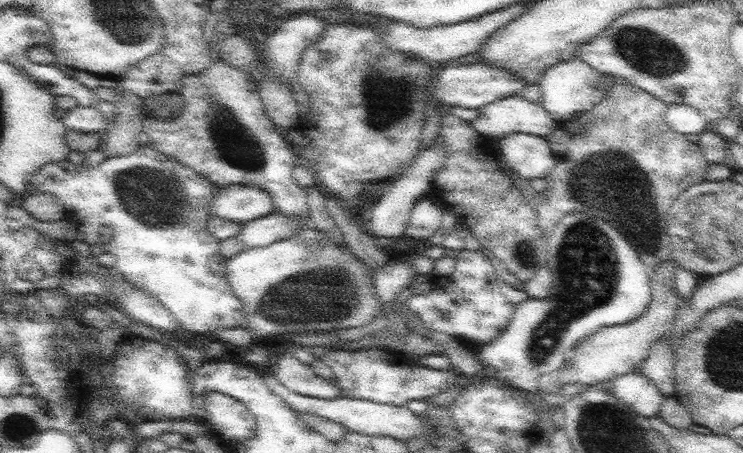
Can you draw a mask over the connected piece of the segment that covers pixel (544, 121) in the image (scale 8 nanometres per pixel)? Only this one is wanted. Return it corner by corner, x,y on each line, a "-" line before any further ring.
519,92
484,106
471,126
489,140
500,140
515,132
548,139
556,124
559,122
540,103
526,100

